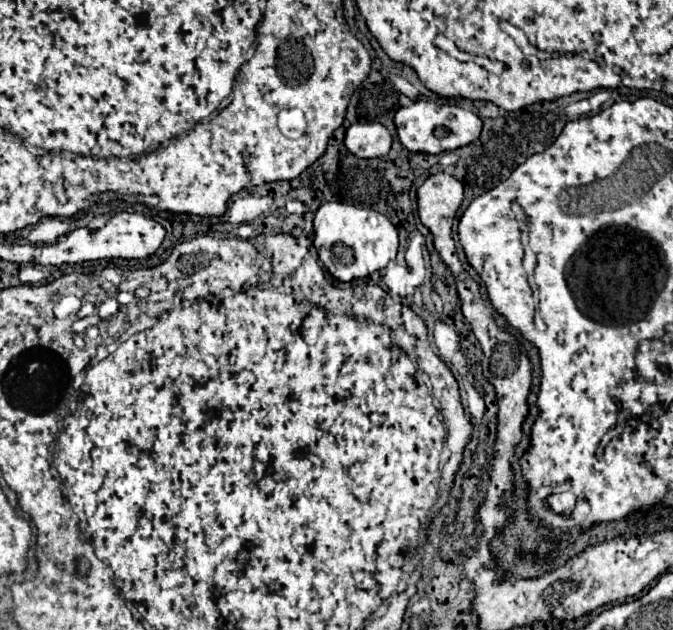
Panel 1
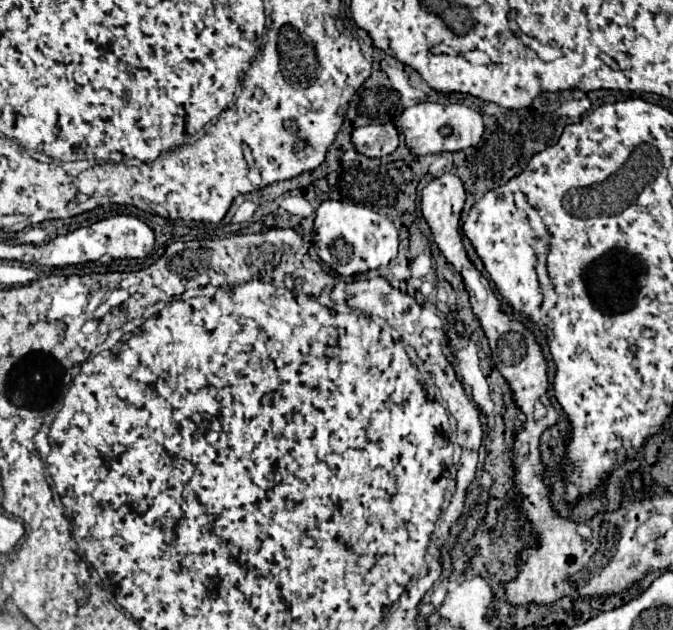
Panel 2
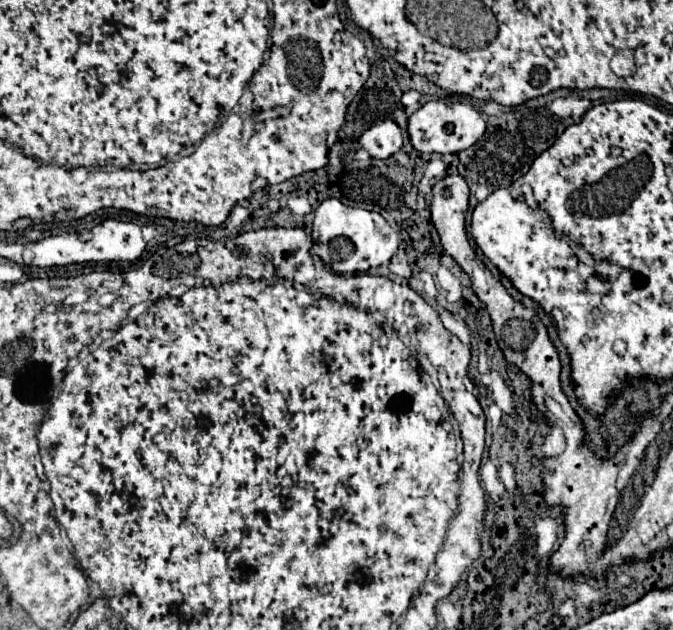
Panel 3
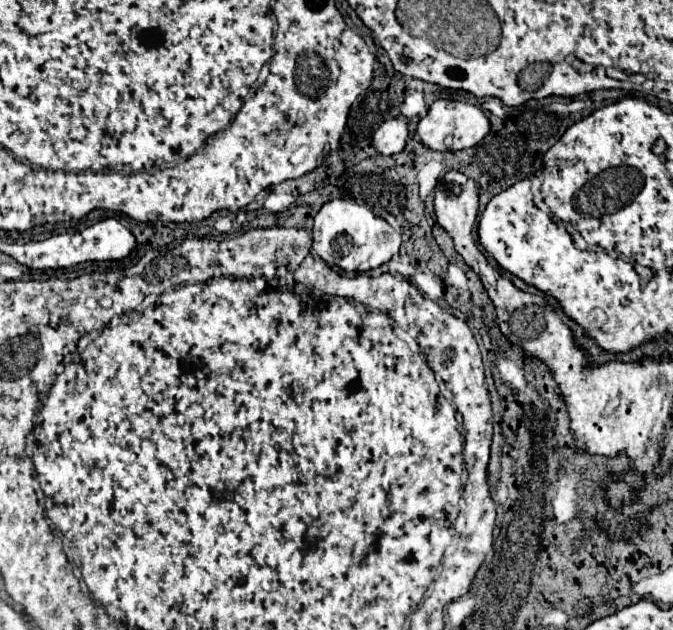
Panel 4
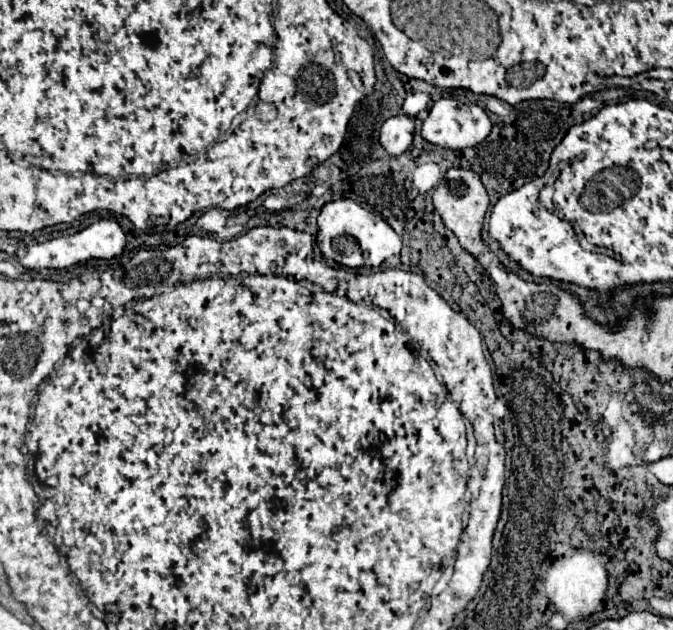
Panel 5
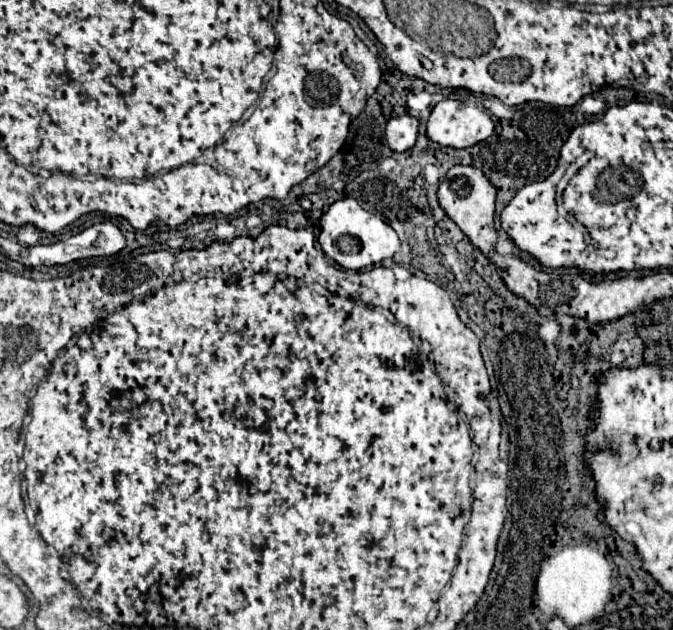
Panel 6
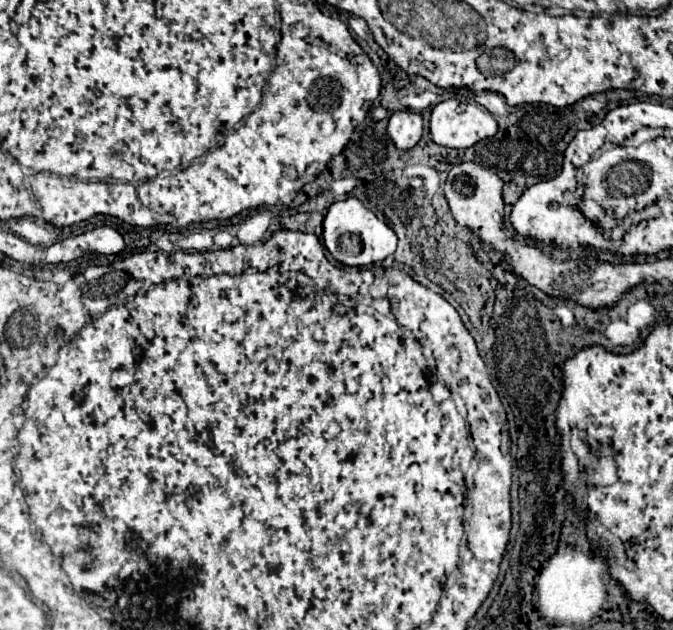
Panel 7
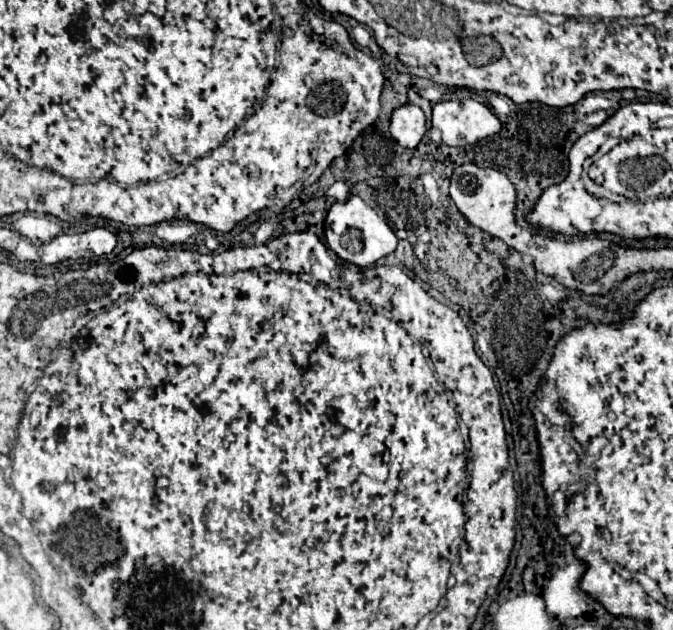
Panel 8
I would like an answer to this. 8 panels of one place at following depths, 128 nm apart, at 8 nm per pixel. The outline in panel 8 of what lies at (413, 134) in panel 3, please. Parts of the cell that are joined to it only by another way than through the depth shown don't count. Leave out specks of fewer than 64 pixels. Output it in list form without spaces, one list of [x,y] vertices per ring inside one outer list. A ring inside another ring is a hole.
[[[472,98],[438,102],[432,110],[432,126],[442,132],[442,142],[448,146],[476,144],[502,128],[496,114]]]

